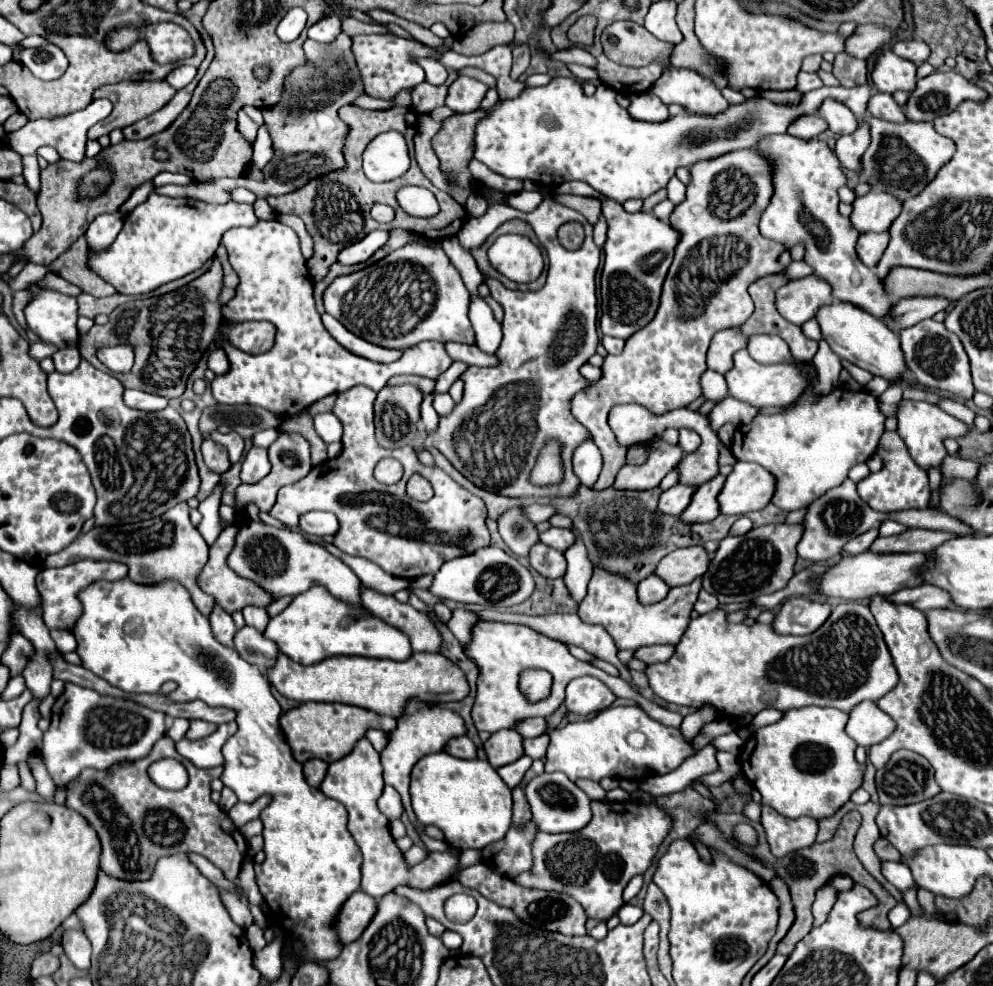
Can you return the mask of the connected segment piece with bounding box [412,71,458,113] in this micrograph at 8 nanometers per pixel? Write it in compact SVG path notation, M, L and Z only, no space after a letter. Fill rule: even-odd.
M450 71L450 77L448 77L448 81L444 83L444 85L440 85L440 87L434 87L434 85L430 85L430 83L420 83L418 87L414 87L412 89L412 109L416 111L416 113L430 113L432 109L436 109L436 107L442 107L444 105L444 97L446 97L446 89L448 89L448 85L456 79L458 75L456 75L456 71Z

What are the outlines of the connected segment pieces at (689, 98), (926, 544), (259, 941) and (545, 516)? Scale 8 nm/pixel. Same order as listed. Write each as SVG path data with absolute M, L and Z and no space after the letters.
M668 69L668 73L662 73L662 77L652 85L652 93L658 95L662 103L678 103L692 115L720 115L728 109L728 101L720 95L712 81L688 69Z
M908 529L902 535L878 537L868 551L874 555L876 553L878 555L880 553L928 553L952 537L956 535L940 533L940 531L926 531L926 529Z
M252 923L250 927L246 927L246 937L248 937L248 941L250 941L250 945L252 945L254 951L260 951L266 945L264 931L256 923Z
M530 505L530 507L522 509L522 513L532 523L540 523L540 521L548 521L556 511L554 511L554 507L548 507L548 505Z

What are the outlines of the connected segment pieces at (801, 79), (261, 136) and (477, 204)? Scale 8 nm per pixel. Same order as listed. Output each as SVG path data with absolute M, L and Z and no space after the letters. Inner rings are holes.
M800 71L798 73L798 83L800 83L800 91L812 91L812 89L822 87L822 81L820 81L820 77L816 73Z
M264 125L258 129L258 137L256 137L256 143L252 145L254 147L254 153L252 153L252 165L262 169L270 159L272 159L272 149L268 149L268 131L264 129Z
M472 193L472 195L468 197L466 211L468 211L468 215L470 215L470 217L480 217L480 215L484 215L484 213L486 213L486 209L488 209L488 201L486 201L482 195Z

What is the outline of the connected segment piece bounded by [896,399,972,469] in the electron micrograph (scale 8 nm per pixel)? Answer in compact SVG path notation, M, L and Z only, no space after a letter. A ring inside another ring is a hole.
M902 399L898 403L896 409L896 419L898 419L898 433L904 439L904 443L908 445L908 451L912 453L914 461L920 463L920 467L928 469L928 467L938 467L940 461L948 455L944 441L946 439L958 439L968 435L972 429L970 425L962 423L960 419L944 413L940 407L926 403L926 401L910 401L910 399Z

